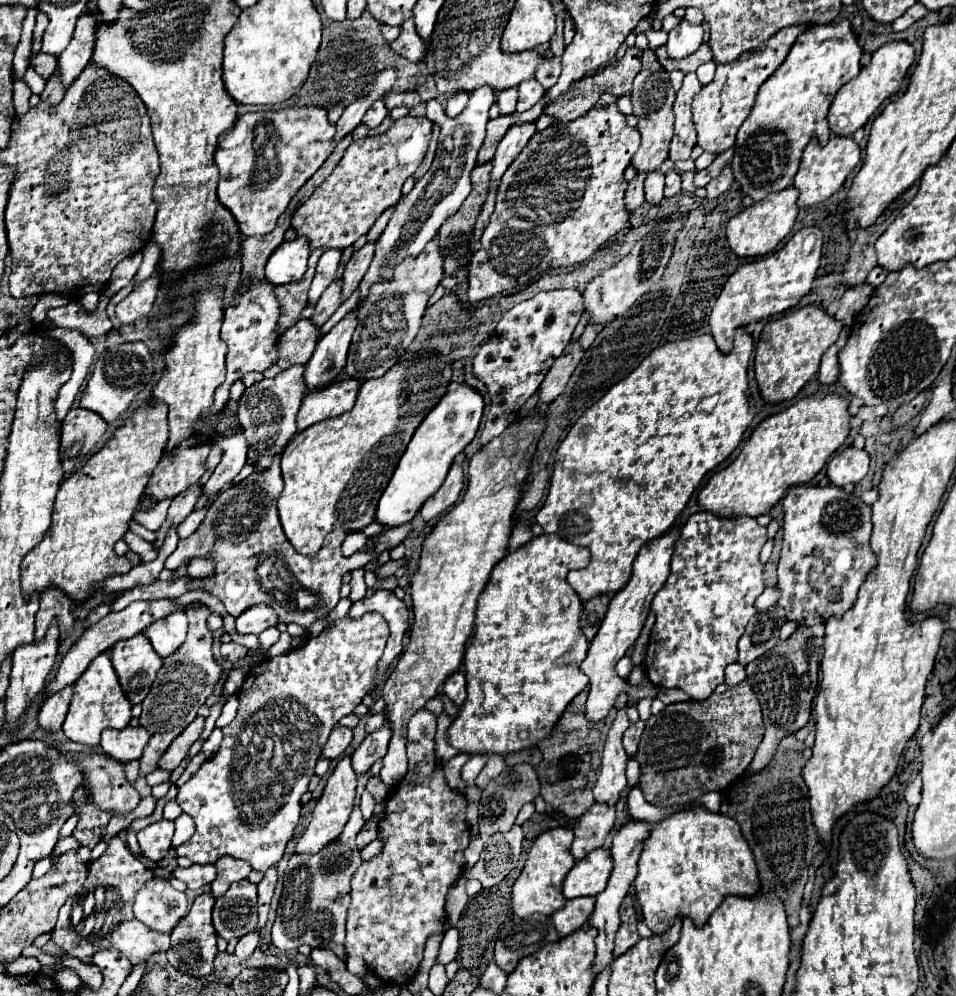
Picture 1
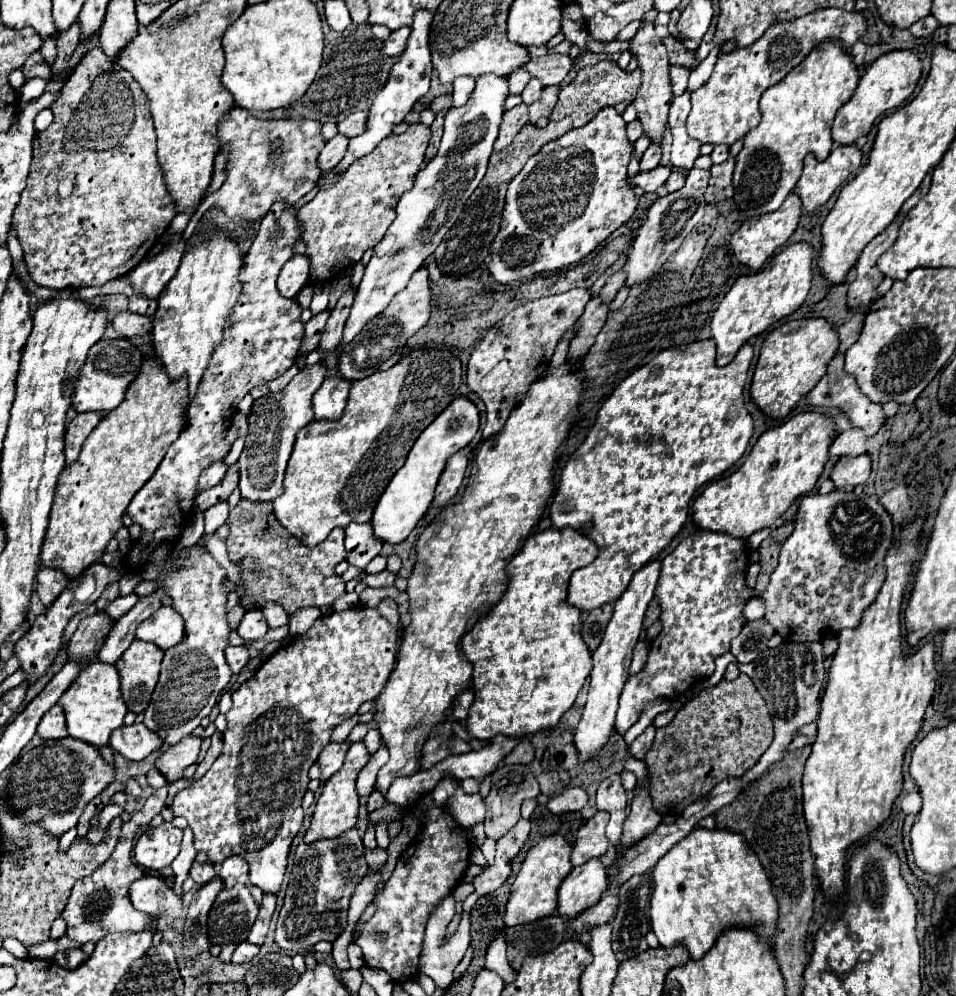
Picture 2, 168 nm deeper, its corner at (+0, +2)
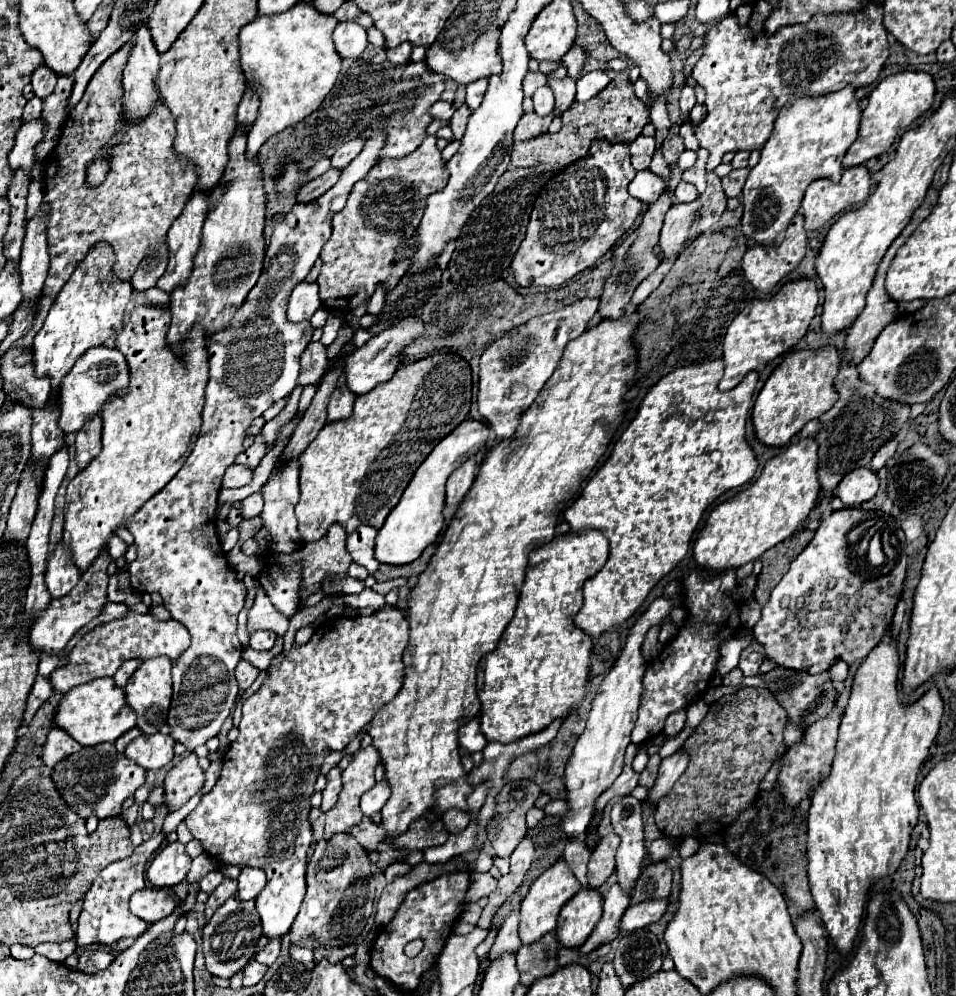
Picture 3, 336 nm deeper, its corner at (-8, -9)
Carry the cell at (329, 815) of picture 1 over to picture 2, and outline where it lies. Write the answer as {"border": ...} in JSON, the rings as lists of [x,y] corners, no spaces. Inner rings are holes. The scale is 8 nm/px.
{"border":[[[356,742],[350,746],[348,754],[346,754],[346,760],[344,760],[344,766],[324,784],[322,788],[322,794],[316,802],[316,810],[314,810],[314,816],[312,816],[312,824],[304,836],[304,840],[308,844],[312,844],[314,840],[318,838],[336,838],[340,832],[348,830],[348,828],[354,828],[356,826],[356,818],[358,818],[358,806],[360,806],[360,800],[358,800],[358,794],[356,794],[356,776],[358,772],[366,766],[370,754],[364,746],[364,742]]]}

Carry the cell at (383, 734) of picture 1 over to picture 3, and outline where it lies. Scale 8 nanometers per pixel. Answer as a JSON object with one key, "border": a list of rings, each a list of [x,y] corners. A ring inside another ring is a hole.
{"border":[[[386,779],[378,781],[372,789],[368,789],[362,799],[360,799],[360,809],[366,817],[372,817],[374,813],[380,813],[380,809],[384,807],[384,803],[390,797],[390,785]]]}

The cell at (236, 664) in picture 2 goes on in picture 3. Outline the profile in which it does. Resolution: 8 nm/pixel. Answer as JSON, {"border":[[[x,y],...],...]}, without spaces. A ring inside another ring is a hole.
{"border":[[[240,659],[238,667],[236,667],[236,671],[234,671],[234,677],[238,679],[240,689],[242,689],[242,691],[246,691],[246,689],[254,683],[254,679],[258,677],[258,669],[256,669],[252,663],[248,663],[248,661]]]}

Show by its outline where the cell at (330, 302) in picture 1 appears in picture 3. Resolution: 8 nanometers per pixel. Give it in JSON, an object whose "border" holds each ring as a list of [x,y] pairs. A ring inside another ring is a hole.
{"border":[[[312,341],[306,347],[306,355],[302,355],[302,369],[300,369],[300,377],[298,377],[298,385],[306,387],[306,385],[316,385],[324,371],[328,369],[328,357],[326,357],[326,345],[322,345],[320,341]]]}

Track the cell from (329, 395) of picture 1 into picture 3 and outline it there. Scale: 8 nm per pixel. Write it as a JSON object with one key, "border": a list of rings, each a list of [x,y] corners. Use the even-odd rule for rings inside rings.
{"border":[[[338,387],[328,403],[328,421],[348,419],[352,415],[352,405],[356,401],[356,395],[348,387]]]}

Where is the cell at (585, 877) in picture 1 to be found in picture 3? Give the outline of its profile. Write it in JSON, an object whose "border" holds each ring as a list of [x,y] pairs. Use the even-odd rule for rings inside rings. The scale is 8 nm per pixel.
{"border":[[[580,889],[560,911],[556,937],[564,947],[582,945],[602,915],[602,895],[598,889]]]}

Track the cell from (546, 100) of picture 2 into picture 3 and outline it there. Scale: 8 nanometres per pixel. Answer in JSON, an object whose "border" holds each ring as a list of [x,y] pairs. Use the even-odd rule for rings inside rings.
{"border":[[[566,77],[562,81],[552,81],[550,83],[552,91],[554,91],[554,97],[556,97],[556,105],[554,105],[554,111],[552,111],[552,117],[558,119],[562,117],[562,113],[574,103],[574,95],[576,95],[576,83],[572,77]]]}

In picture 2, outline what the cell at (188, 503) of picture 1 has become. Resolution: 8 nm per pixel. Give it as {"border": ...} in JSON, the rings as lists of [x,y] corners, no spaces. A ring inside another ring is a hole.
{"border":[[[218,460],[218,462],[210,464],[206,470],[202,470],[202,474],[200,474],[200,482],[198,482],[198,488],[200,488],[200,490],[208,490],[208,488],[216,486],[216,484],[224,478],[226,470],[228,470],[228,466],[224,464],[224,460]]]}

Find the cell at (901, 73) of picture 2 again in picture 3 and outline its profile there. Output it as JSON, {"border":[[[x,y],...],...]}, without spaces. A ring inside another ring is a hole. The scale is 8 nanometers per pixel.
{"border":[[[900,71],[900,73],[884,77],[868,97],[868,105],[862,111],[862,119],[860,119],[858,139],[846,151],[842,165],[844,167],[862,165],[872,157],[882,155],[894,143],[894,139],[900,135],[900,131],[904,131],[924,111],[928,111],[932,107],[934,93],[936,93],[934,79],[922,71]]]}

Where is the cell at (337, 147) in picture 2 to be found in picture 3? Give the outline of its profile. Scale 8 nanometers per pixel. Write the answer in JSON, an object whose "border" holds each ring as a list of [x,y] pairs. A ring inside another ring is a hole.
{"border":[[[328,169],[324,175],[312,179],[312,181],[310,181],[308,185],[304,185],[302,191],[298,193],[298,201],[300,201],[300,203],[308,203],[308,201],[318,199],[322,193],[326,193],[326,191],[338,181],[340,173],[342,173],[340,169]]]}

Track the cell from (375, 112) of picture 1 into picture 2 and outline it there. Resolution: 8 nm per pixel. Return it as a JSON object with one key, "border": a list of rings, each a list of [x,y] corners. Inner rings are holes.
{"border":[[[368,110],[350,114],[344,122],[338,124],[338,134],[346,136],[346,138],[354,138],[354,136],[362,134],[362,130],[366,130],[366,114],[368,114]]]}

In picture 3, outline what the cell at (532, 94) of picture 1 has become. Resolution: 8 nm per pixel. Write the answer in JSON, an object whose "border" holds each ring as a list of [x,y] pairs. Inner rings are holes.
{"border":[[[548,85],[540,87],[536,93],[534,93],[534,111],[538,115],[548,115],[554,107],[554,95],[552,95],[552,89]]]}

